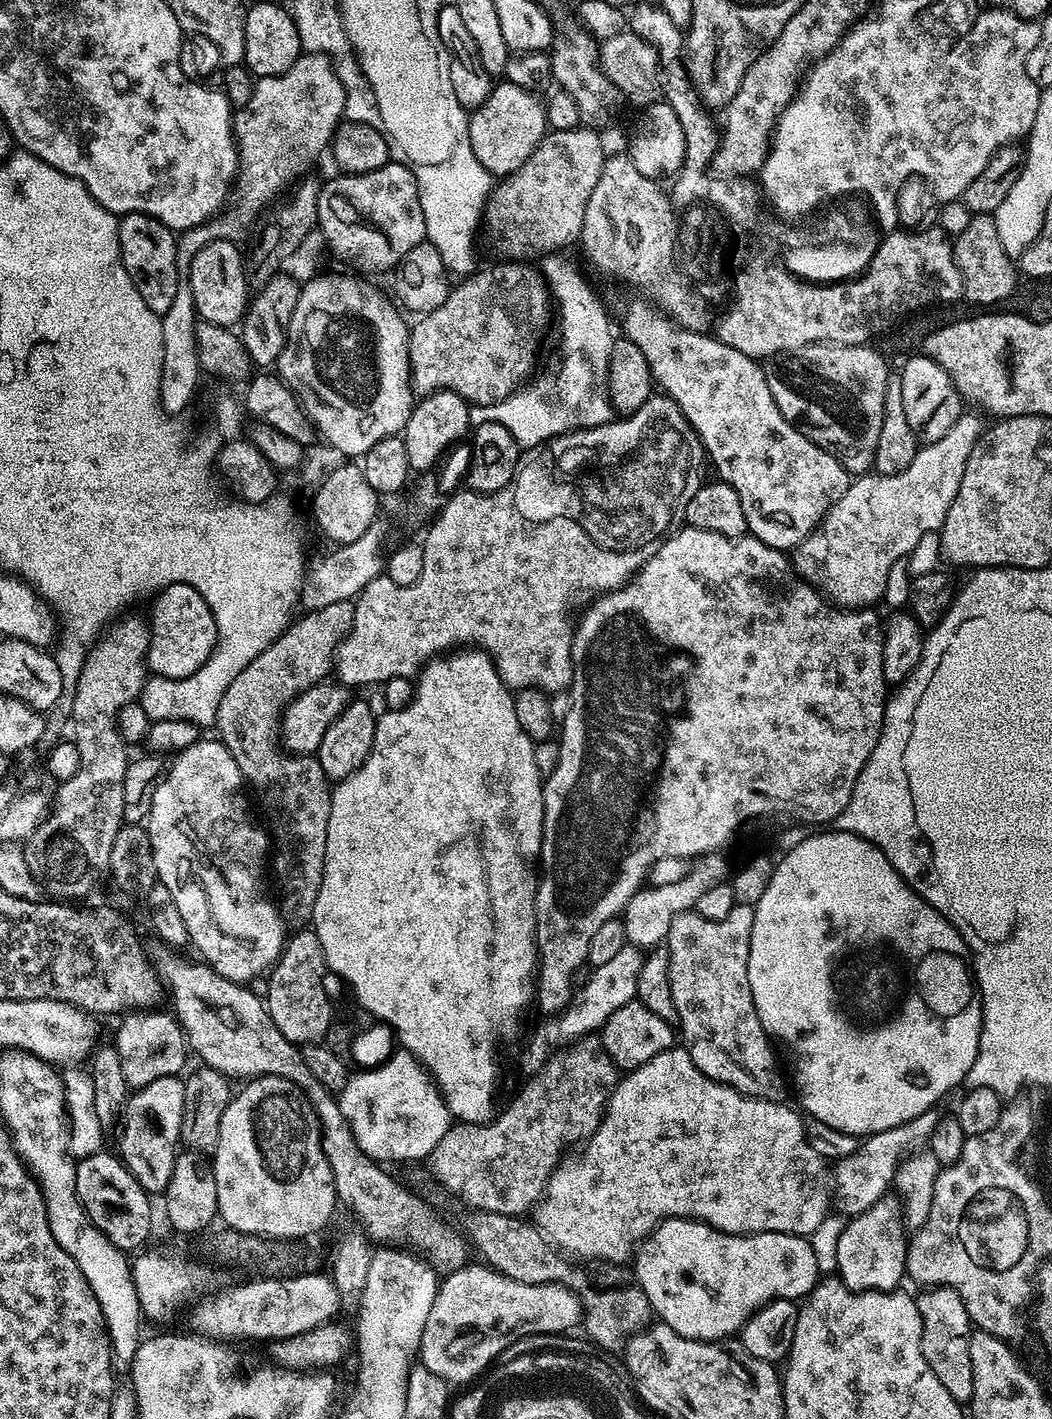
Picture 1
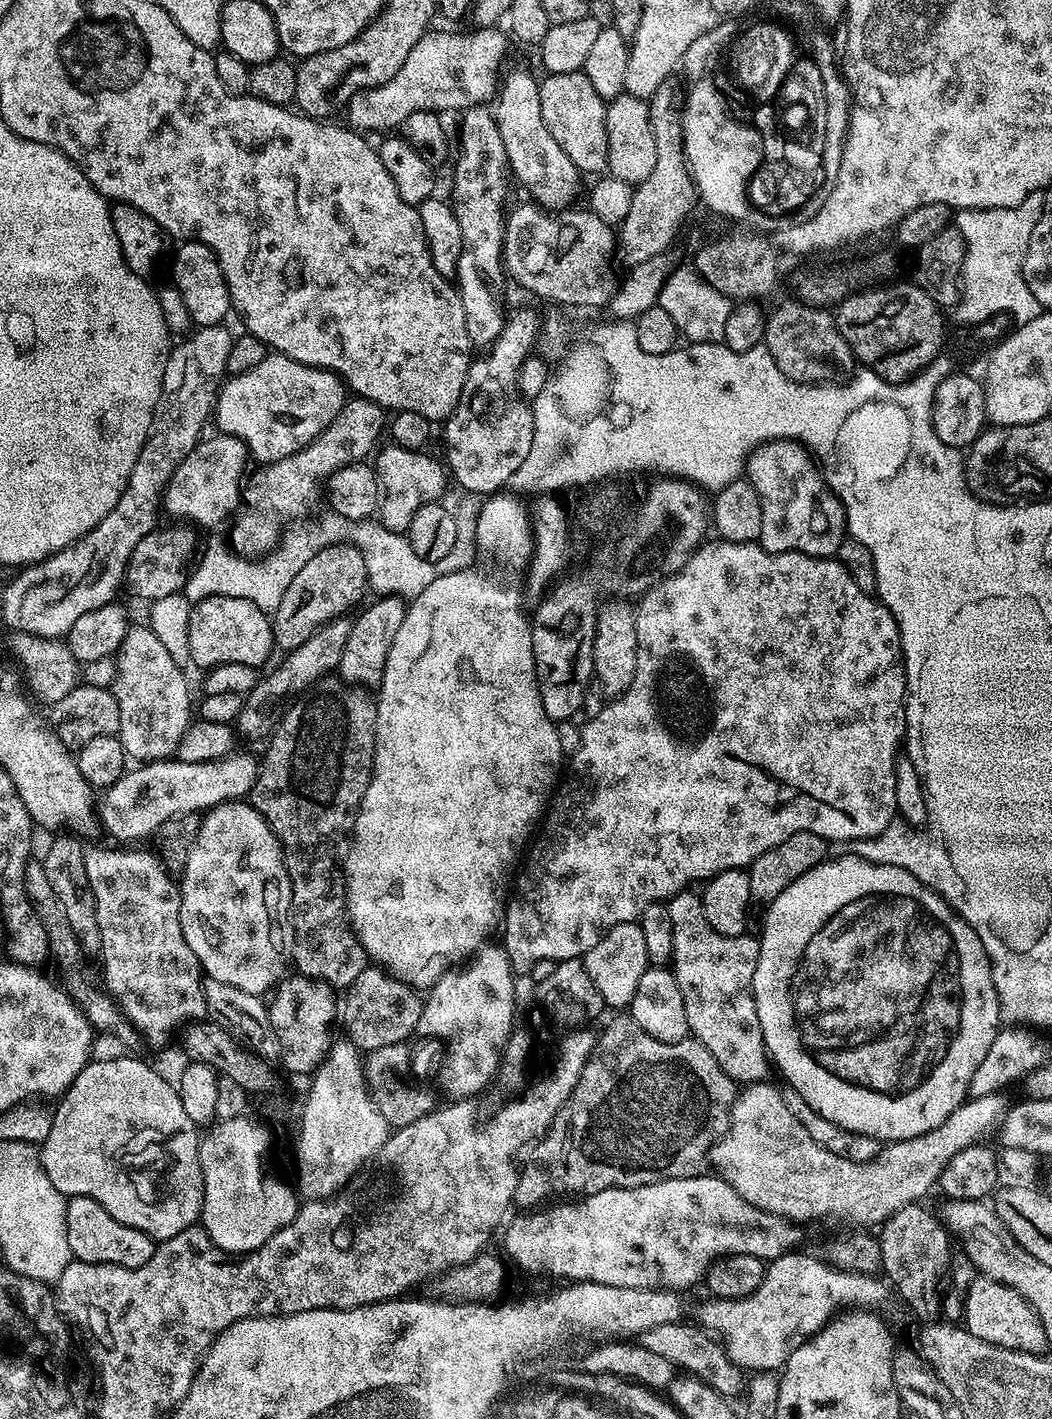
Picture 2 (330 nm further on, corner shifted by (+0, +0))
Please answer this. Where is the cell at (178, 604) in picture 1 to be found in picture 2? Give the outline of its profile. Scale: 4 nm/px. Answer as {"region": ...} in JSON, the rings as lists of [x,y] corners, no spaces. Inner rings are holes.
{"region":[[[212,596],[205,600],[197,600],[191,605],[189,616],[188,656],[191,663],[201,664],[201,669],[217,668],[219,664],[241,664],[259,669],[260,664],[268,660],[268,655],[274,649],[274,624],[269,613],[245,598]]]}

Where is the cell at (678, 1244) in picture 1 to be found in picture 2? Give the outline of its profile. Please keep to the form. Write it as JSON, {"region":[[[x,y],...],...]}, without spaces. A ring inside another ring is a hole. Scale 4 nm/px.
{"region":[[[701,1174],[690,1178],[678,1178],[677,1180],[663,1180],[657,1184],[647,1184],[637,1188],[607,1188],[593,1196],[577,1199],[575,1202],[556,1202],[551,1206],[541,1207],[539,1210],[528,1210],[523,1214],[516,1214],[512,1221],[507,1221],[508,1229],[504,1232],[503,1255],[509,1261],[513,1260],[524,1272],[545,1272],[548,1276],[557,1276],[560,1282],[583,1282],[585,1284],[609,1284],[619,1288],[671,1288],[673,1290],[685,1290],[692,1288],[696,1283],[700,1284],[705,1279],[705,1272],[717,1259],[729,1256],[737,1251],[736,1224],[744,1222],[756,1222],[761,1220],[762,1214],[750,1202],[746,1202],[737,1192],[730,1187],[718,1174]]]}

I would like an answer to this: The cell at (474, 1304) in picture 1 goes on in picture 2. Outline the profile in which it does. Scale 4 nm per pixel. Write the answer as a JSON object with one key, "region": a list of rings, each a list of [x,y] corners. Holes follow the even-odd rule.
{"region":[[[681,1322],[654,1326],[641,1334],[638,1342],[643,1348],[650,1350],[650,1354],[658,1354],[658,1358],[666,1358],[666,1362],[670,1362],[677,1369],[696,1377],[703,1384],[709,1384],[720,1396],[733,1398],[732,1396],[738,1395],[739,1397],[746,1388],[745,1373],[728,1357],[724,1345],[711,1332],[695,1323],[692,1324]]]}

